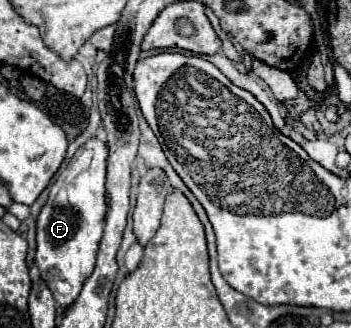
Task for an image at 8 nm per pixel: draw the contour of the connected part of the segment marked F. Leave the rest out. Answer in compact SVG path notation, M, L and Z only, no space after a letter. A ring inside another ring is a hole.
M98 138L86 140L68 162L68 168L56 176L56 182L50 188L50 196L38 216L36 264L40 268L40 276L52 288L60 310L66 310L66 306L74 302L74 298L80 294L82 282L92 274L92 268L96 264L96 252L106 216L106 158L106 142ZM60 282L66 282L70 286L70 292L62 294L58 290Z

